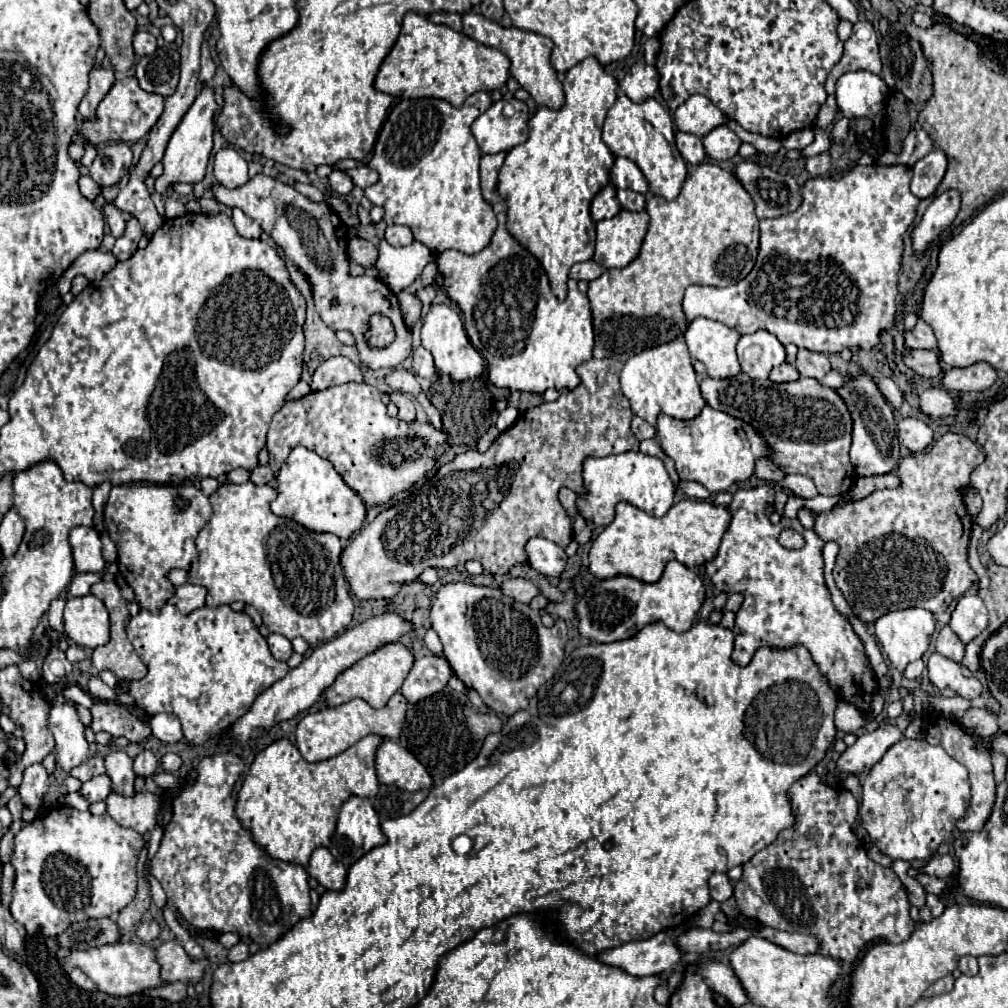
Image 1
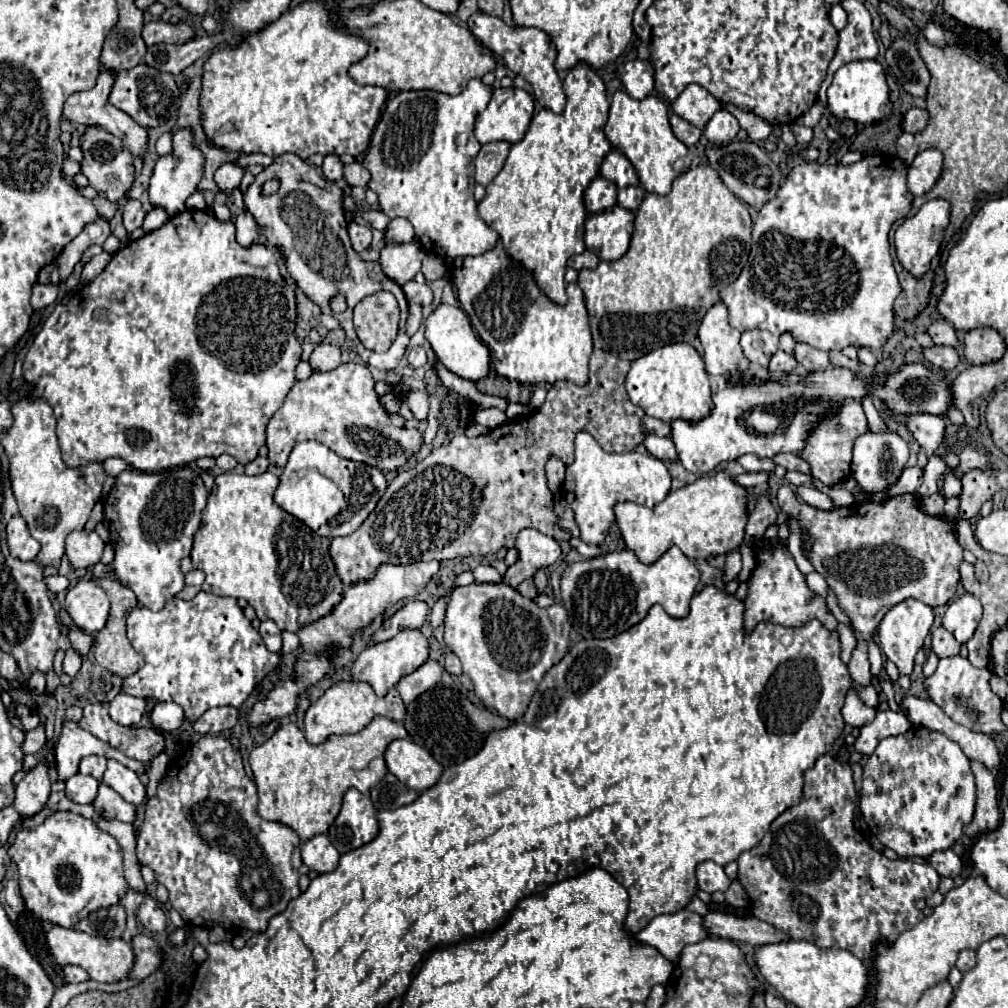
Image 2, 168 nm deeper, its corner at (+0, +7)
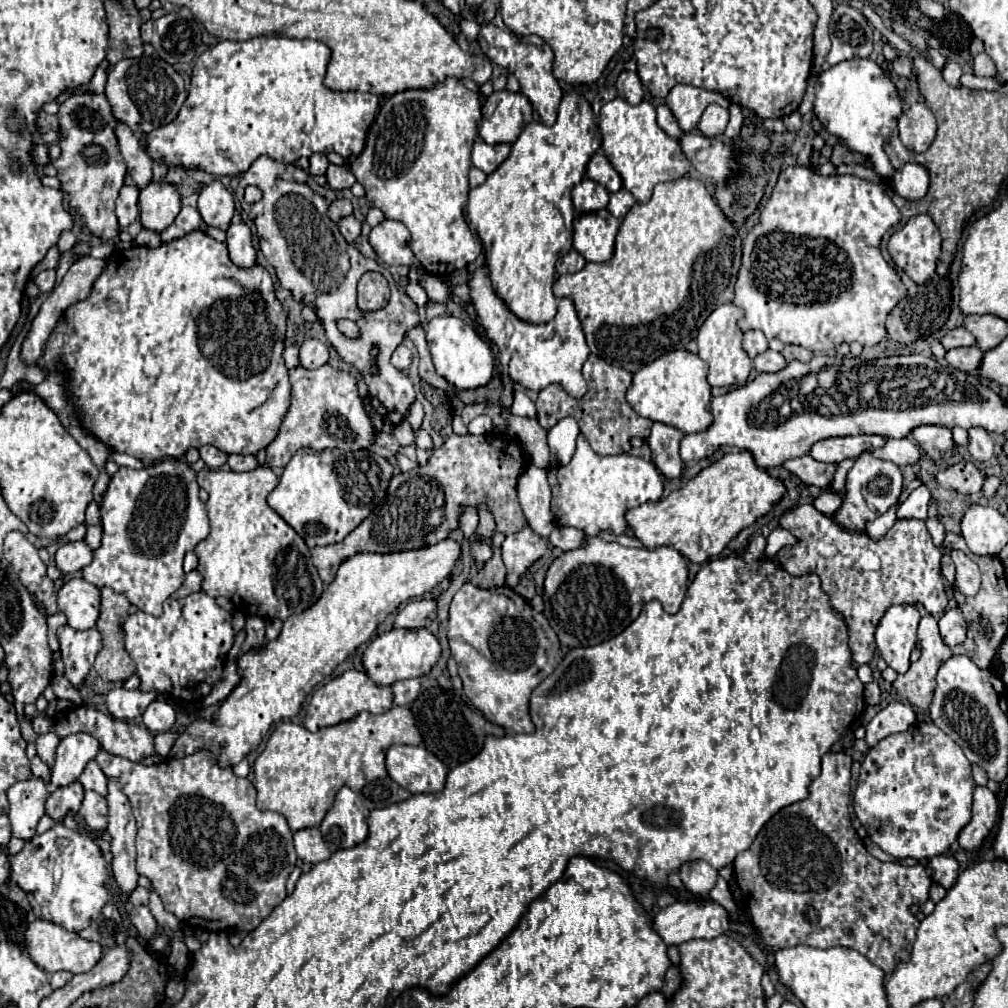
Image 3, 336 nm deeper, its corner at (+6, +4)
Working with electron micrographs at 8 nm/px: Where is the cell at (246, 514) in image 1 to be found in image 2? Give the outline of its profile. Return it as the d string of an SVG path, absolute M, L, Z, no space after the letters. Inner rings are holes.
M224 472L216 476L214 488L208 496L208 506L202 510L202 524L194 536L190 552L192 566L206 574L202 584L204 592L216 596L244 598L256 610L260 620L274 620L282 632L298 632L302 626L314 624L328 616L344 598L344 584L336 574L336 566L328 552L330 540L318 536L304 522L284 512L274 504L272 496L278 488L278 476L264 472L260 476L246 476ZM280 592L286 602L280 602Z

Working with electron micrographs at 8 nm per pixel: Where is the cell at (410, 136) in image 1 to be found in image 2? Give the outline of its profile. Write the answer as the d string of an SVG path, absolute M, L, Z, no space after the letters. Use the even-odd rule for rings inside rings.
M478 78L468 82L466 90L458 96L430 90L400 92L388 100L372 134L370 148L362 162L372 174L368 188L378 194L378 204L388 218L402 216L412 222L420 244L428 254L444 258L478 256L490 250L498 240L498 234L478 216L478 202L474 200L474 158L480 152L480 142L474 138L472 126L476 114L488 106L490 96L492 88Z

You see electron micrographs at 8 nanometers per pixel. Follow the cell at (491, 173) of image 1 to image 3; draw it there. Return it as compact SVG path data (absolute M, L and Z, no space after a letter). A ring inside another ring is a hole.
M484 141L474 143L472 163L484 173L492 173L510 155L510 151L512 151L512 145L488 145Z

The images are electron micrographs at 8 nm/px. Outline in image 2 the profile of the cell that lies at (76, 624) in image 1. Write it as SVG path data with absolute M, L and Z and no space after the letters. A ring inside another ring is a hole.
M82 580L68 588L62 606L78 628L92 634L104 628L110 610L110 602L104 590L98 588L92 580Z

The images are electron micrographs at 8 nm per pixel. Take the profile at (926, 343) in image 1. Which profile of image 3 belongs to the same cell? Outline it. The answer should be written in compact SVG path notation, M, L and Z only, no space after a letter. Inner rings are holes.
M958 327L958 329L952 329L944 339L940 339L940 343L942 343L946 349L970 347L970 345L976 345L976 337L974 337L966 327Z

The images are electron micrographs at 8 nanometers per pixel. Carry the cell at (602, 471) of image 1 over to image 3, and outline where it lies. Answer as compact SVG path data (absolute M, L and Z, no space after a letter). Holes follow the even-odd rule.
M580 435L576 453L568 465L550 469L554 477L552 485L552 515L558 525L570 525L584 529L586 535L598 535L608 531L622 535L628 527L624 513L646 501L658 501L662 497L662 475L652 461L634 455L598 455L592 451L588 441Z

